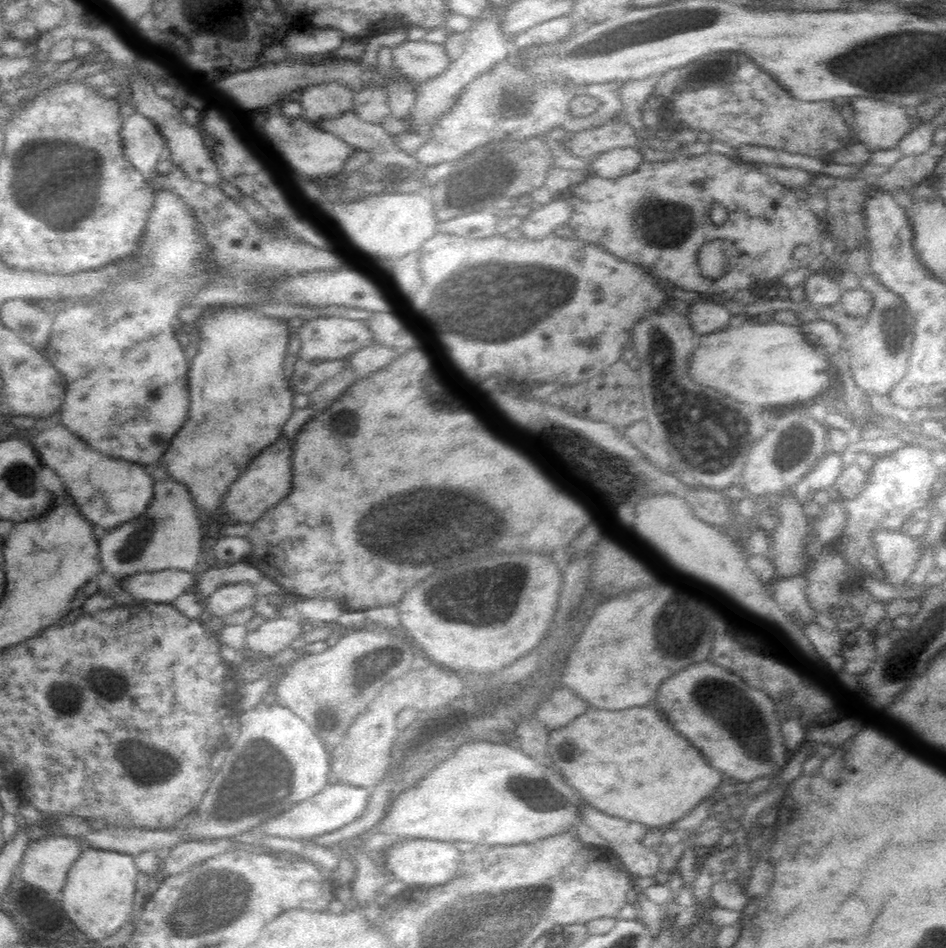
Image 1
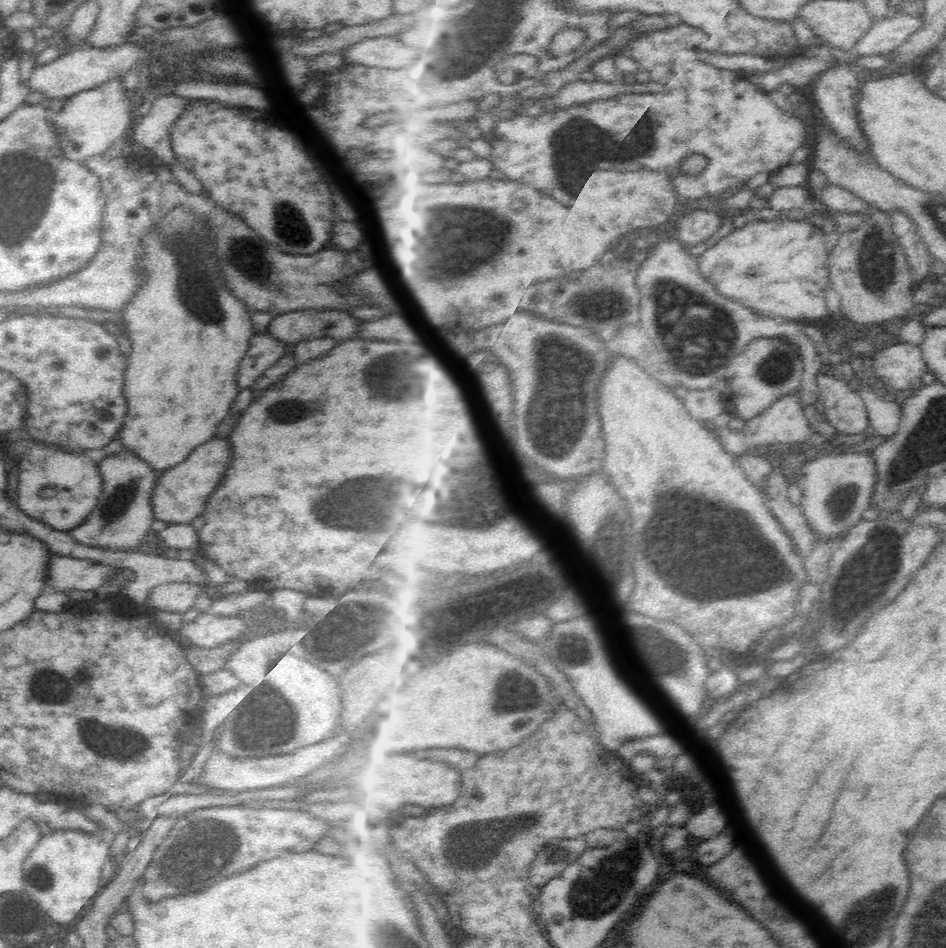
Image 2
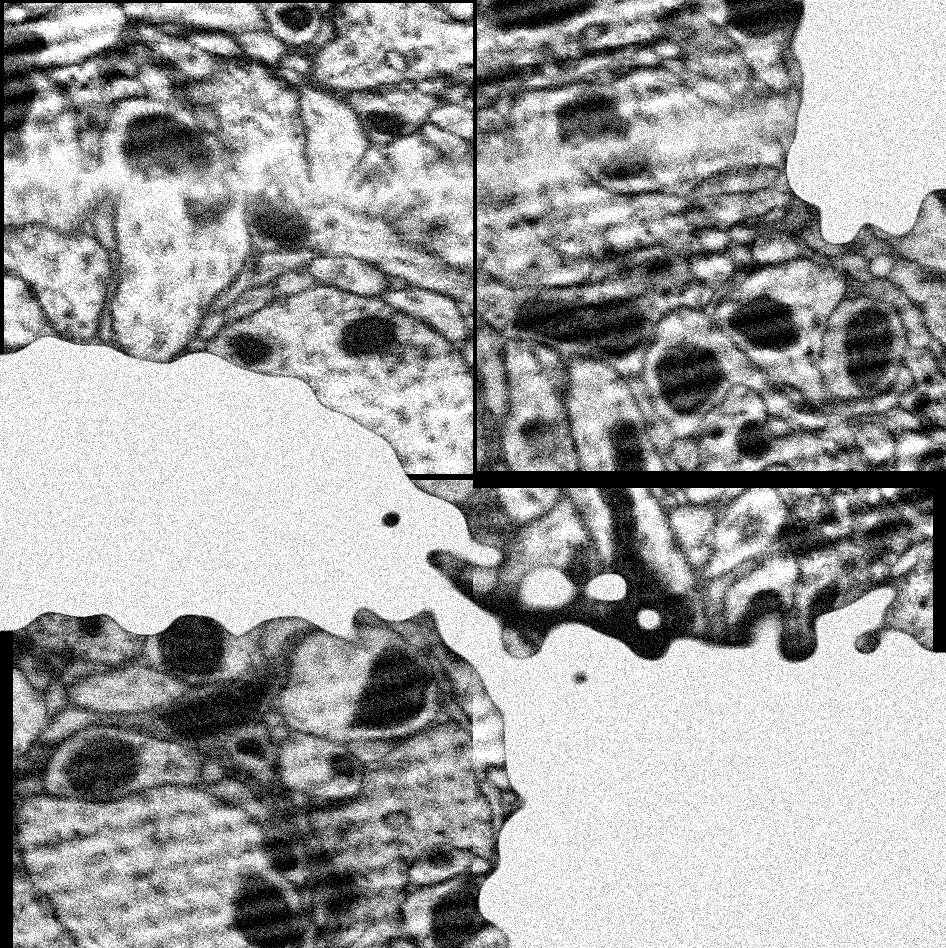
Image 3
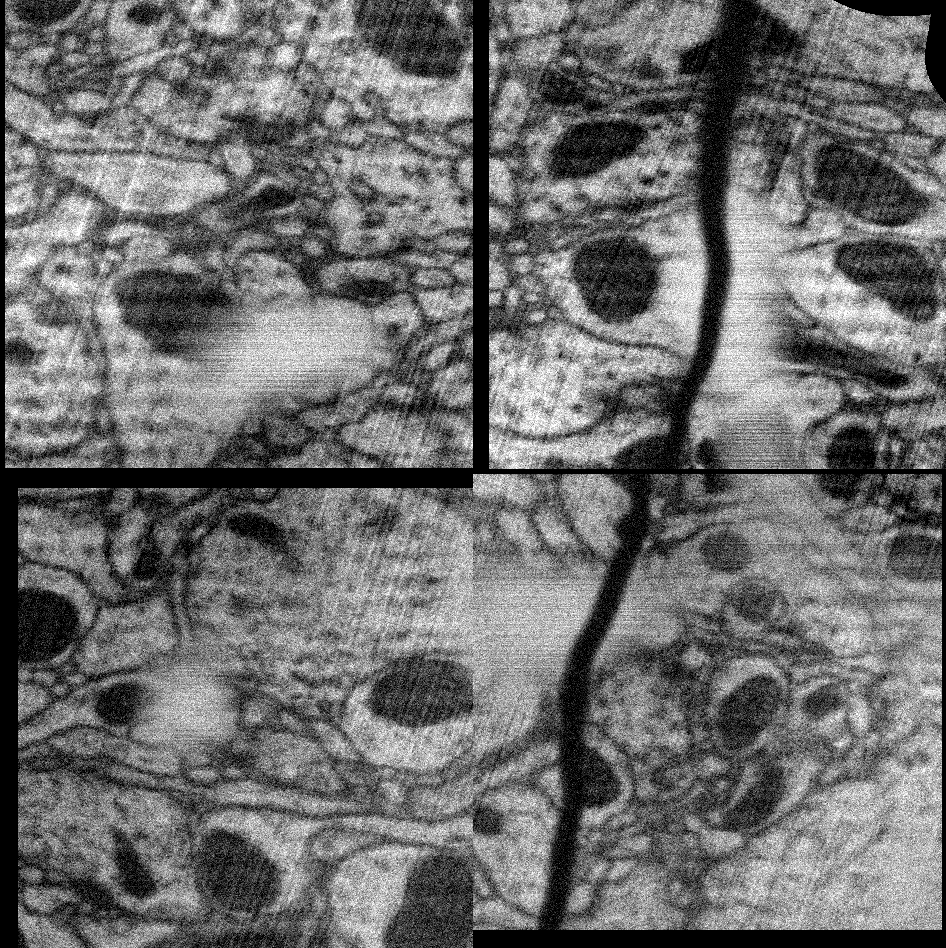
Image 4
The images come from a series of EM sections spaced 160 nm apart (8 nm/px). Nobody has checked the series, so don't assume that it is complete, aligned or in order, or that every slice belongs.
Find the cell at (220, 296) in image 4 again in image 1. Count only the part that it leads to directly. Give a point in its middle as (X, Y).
(240, 402)

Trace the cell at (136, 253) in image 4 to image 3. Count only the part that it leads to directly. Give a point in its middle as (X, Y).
(156, 79)

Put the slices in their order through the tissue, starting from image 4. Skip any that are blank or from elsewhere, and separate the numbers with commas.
4, 3, 2, 1

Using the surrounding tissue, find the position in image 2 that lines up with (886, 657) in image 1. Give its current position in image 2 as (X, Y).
(885, 549)

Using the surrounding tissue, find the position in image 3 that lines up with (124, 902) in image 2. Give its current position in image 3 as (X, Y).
(29, 808)

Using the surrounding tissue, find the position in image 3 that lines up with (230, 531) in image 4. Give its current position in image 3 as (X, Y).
(207, 340)

